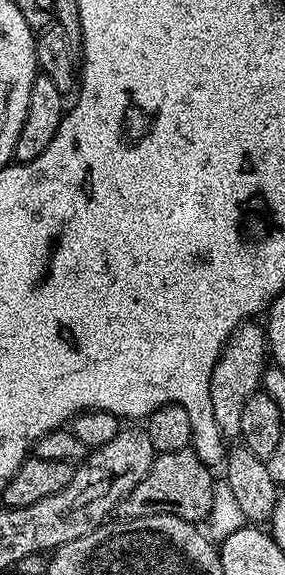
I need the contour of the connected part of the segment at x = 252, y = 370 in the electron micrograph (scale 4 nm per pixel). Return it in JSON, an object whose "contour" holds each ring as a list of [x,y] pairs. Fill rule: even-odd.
{"contour":[[[248,319],[233,330],[223,344],[209,383],[209,412],[217,419],[224,438],[239,437],[241,411],[245,411],[245,403],[249,403],[249,399],[253,399],[253,395],[260,392],[263,371],[268,365],[269,346],[264,326],[258,320]]]}

